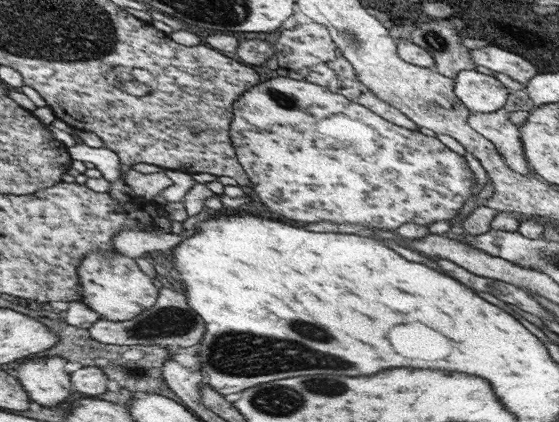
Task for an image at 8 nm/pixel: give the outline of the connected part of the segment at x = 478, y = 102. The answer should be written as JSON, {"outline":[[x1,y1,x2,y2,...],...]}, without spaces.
{"outline":[[477,70,458,73,453,90,470,112,478,113,490,113,504,107,510,92,494,76]]}

